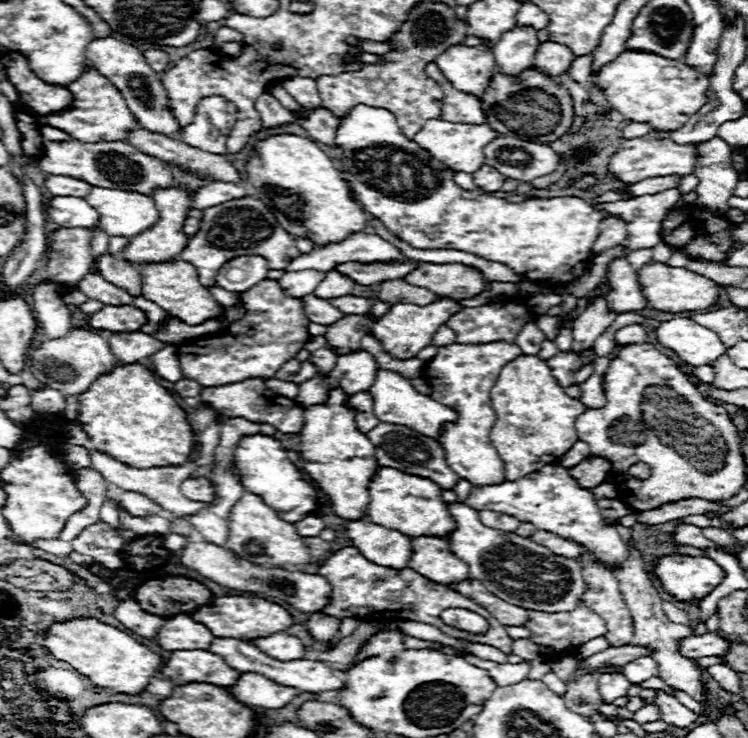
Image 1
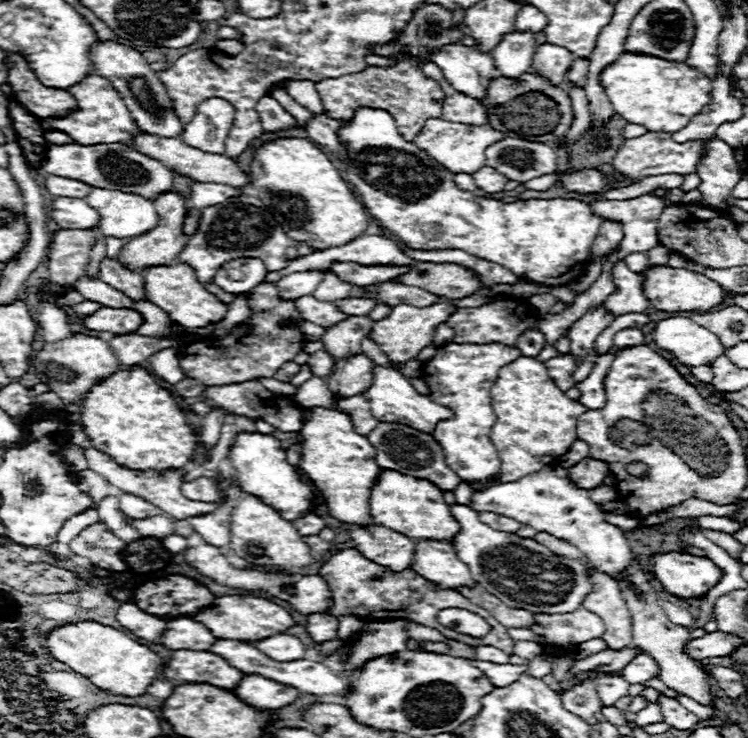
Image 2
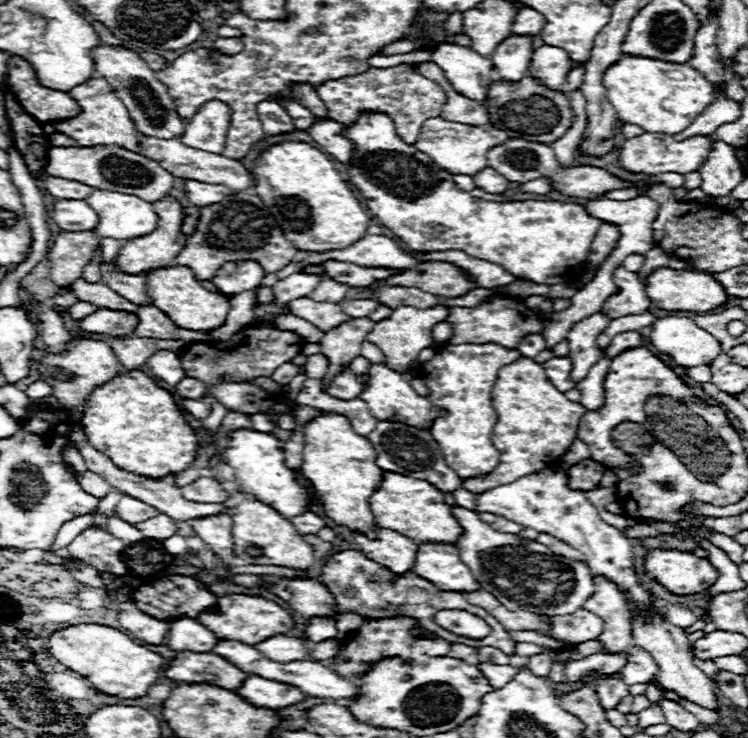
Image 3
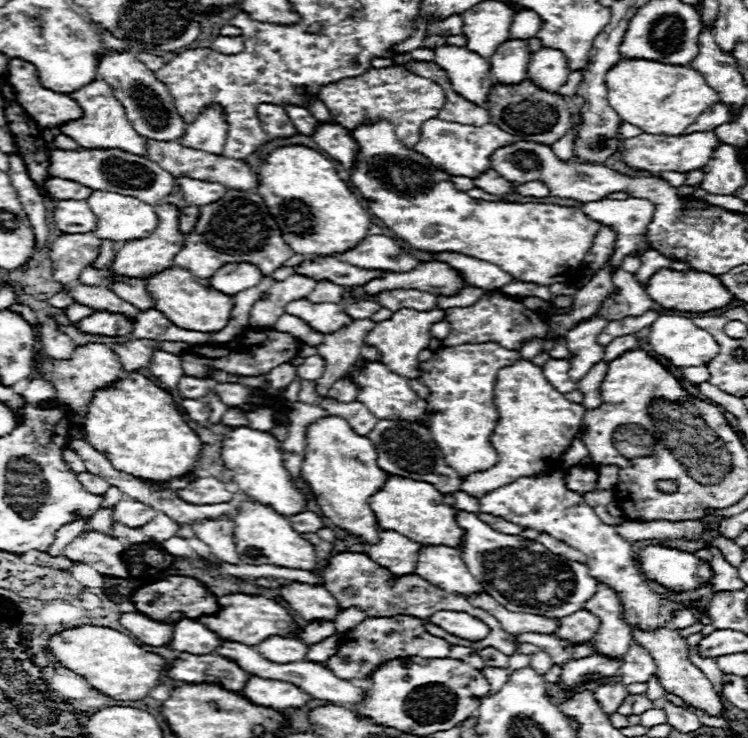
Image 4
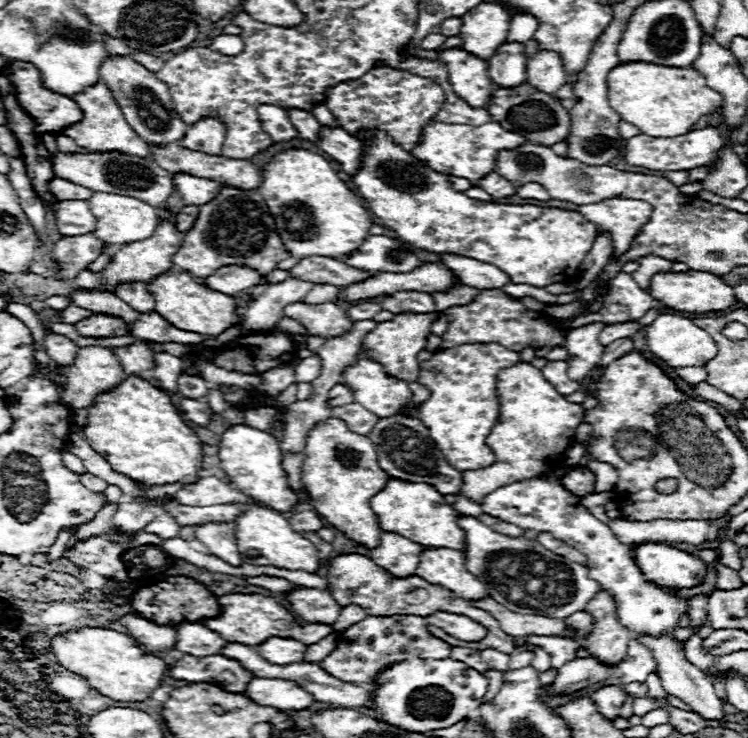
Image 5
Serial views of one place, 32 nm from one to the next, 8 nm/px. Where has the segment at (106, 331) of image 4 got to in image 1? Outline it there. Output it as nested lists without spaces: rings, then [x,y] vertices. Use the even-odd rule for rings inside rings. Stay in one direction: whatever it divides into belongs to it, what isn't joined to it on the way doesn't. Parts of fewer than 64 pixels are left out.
[[[104,306],[90,318],[92,328],[102,328],[110,332],[140,330],[146,322],[148,322],[146,312],[134,306]]]

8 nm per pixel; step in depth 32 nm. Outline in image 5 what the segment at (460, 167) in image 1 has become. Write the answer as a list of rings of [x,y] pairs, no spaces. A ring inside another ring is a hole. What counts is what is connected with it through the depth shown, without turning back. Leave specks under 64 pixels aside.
[[[438,120],[426,122],[422,128],[422,140],[412,148],[414,156],[422,156],[430,164],[430,168],[438,172],[446,172],[450,176],[468,178],[472,184],[494,170],[494,156],[502,148],[516,148],[518,144],[528,142],[524,136],[514,132],[506,132],[498,122],[486,122],[482,126],[468,124],[444,124]]]

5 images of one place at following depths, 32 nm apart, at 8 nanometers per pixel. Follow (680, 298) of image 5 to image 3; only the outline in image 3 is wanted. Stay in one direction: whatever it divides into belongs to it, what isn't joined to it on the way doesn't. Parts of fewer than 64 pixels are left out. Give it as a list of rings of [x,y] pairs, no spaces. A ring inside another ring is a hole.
[[[656,268],[644,278],[644,292],[650,296],[650,302],[662,310],[686,310],[686,312],[706,312],[718,308],[726,302],[728,294],[720,282],[710,278],[704,272],[692,270],[672,270],[672,268]]]

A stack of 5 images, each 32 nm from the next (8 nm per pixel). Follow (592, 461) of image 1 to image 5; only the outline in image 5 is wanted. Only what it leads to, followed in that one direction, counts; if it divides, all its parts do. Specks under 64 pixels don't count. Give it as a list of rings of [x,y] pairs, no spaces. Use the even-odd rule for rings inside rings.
[[[580,466],[580,468],[574,468],[570,470],[562,482],[566,484],[566,488],[570,488],[570,492],[574,492],[576,496],[584,496],[584,494],[590,494],[594,492],[594,474],[586,468],[586,466]]]

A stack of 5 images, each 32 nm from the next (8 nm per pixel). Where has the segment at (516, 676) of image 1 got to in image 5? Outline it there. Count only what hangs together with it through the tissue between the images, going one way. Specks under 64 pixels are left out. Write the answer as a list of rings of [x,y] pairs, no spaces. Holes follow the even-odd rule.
[[[488,670],[488,680],[490,680],[490,688],[488,688],[488,692],[486,692],[486,700],[492,700],[494,698],[494,694],[498,694],[498,690],[502,688],[502,684],[504,684],[504,672],[500,672],[500,670]]]

